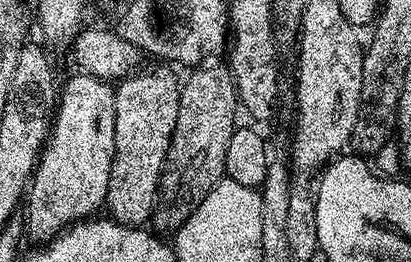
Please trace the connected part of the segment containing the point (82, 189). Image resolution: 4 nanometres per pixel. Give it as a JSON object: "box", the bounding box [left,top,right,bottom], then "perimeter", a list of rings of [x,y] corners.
{"box":[25,72,115,235],"perimeter":[[[76,72],[76,77],[71,77],[67,82],[62,82],[61,92],[57,97],[57,108],[53,114],[51,122],[51,131],[47,135],[43,152],[39,155],[39,164],[35,166],[35,172],[31,175],[29,188],[25,193],[25,225],[28,230],[35,233],[47,233],[46,235],[55,235],[67,228],[68,225],[74,225],[77,221],[90,218],[98,214],[104,208],[107,192],[109,191],[109,175],[113,167],[113,155],[115,154],[115,85],[110,81],[103,81],[100,77],[94,77],[88,73]]]}

